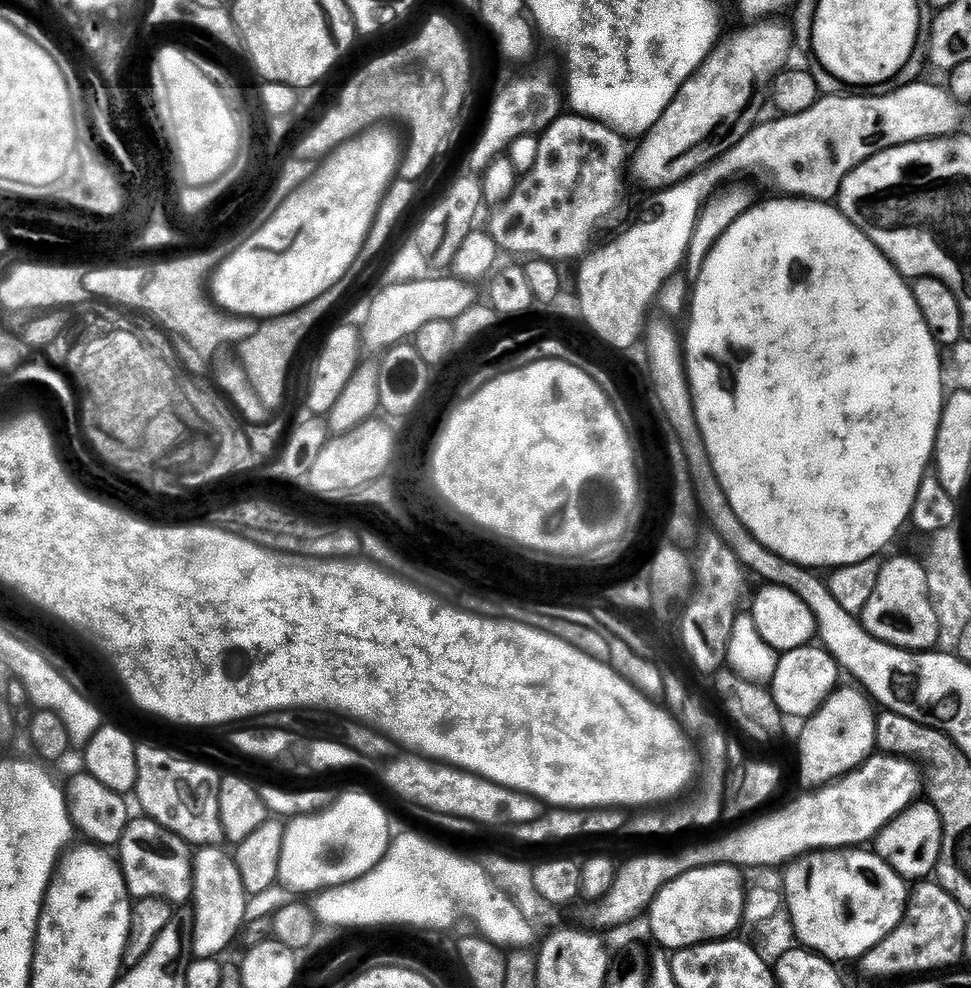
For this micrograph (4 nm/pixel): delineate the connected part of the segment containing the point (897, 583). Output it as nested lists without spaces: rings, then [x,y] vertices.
[[[896,556],[881,563],[878,586],[874,586],[870,602],[866,602],[862,623],[866,631],[874,634],[874,638],[911,652],[927,652],[940,644],[938,614],[930,598],[928,575],[919,559]]]

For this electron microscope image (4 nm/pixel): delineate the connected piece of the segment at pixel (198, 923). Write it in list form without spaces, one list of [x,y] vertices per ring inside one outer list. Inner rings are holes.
[[[204,846],[195,853],[192,862],[192,956],[211,960],[223,957],[223,952],[236,940],[244,919],[248,916],[248,903],[250,897],[248,891],[242,886],[242,874],[238,874],[236,857],[231,851],[223,852],[220,846]]]

